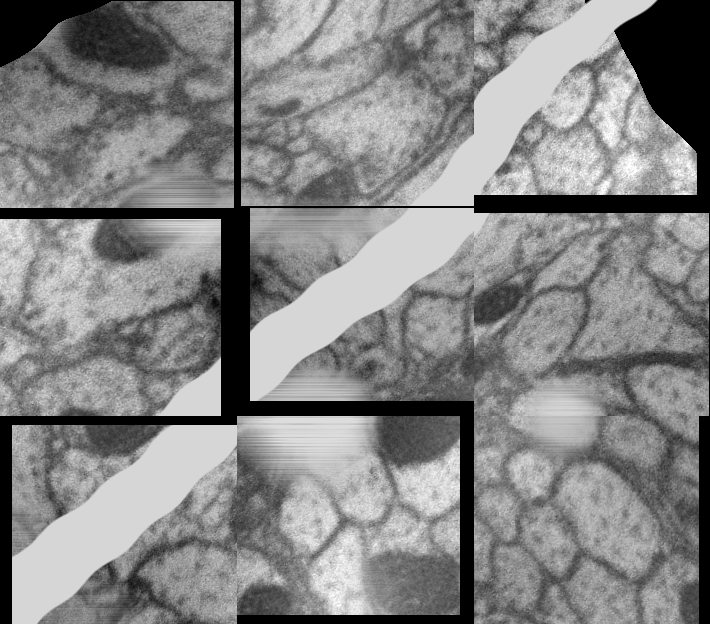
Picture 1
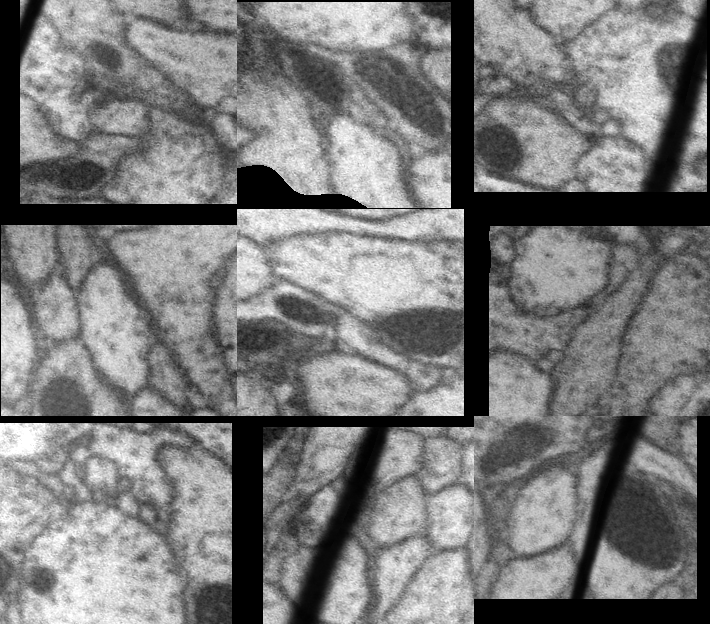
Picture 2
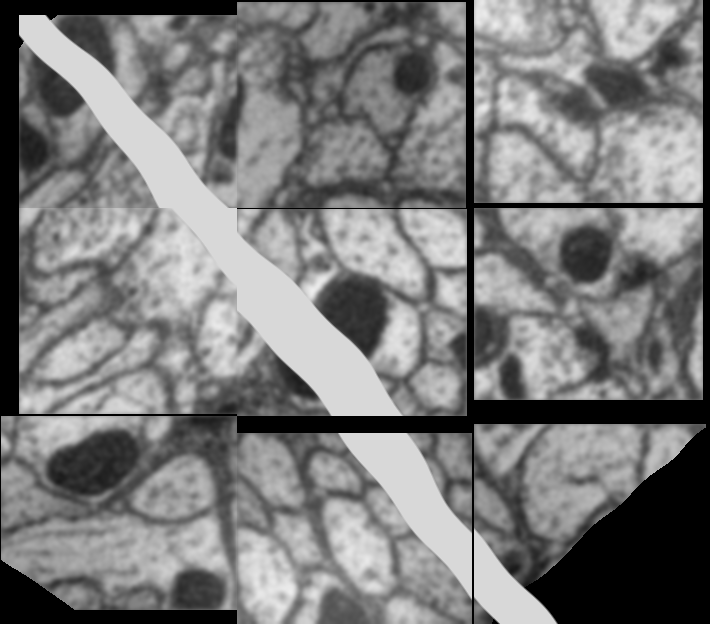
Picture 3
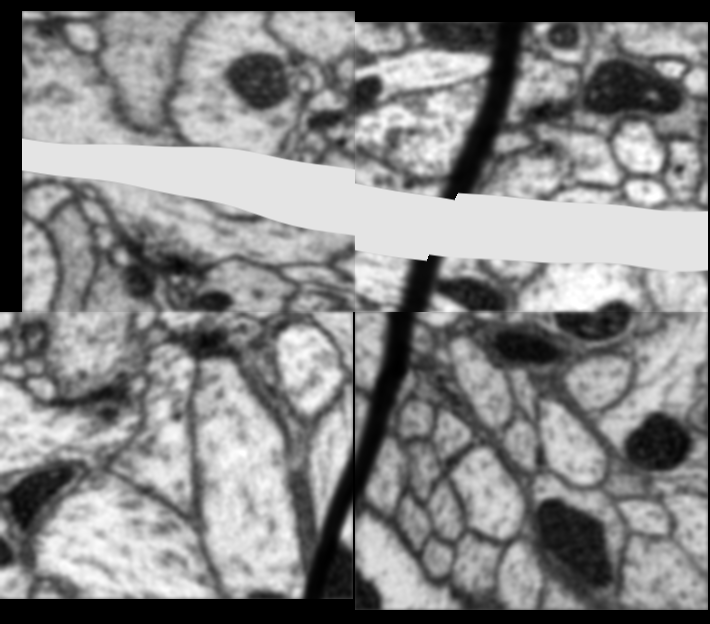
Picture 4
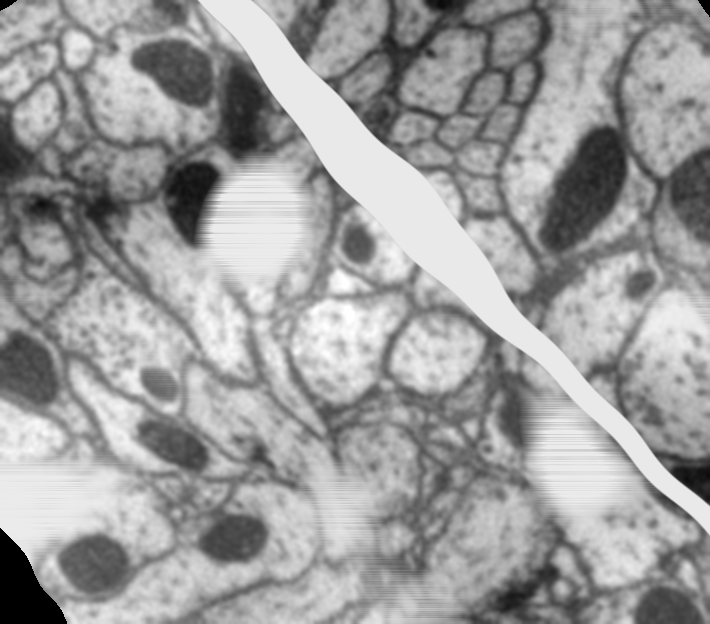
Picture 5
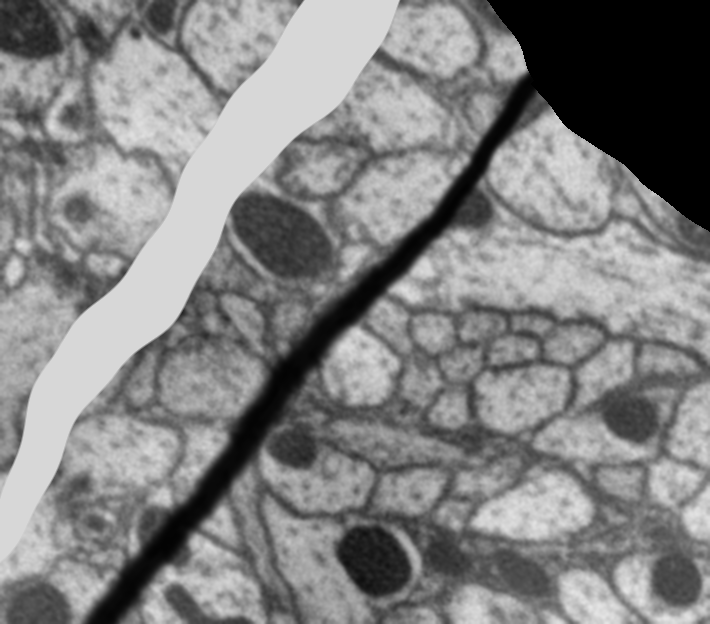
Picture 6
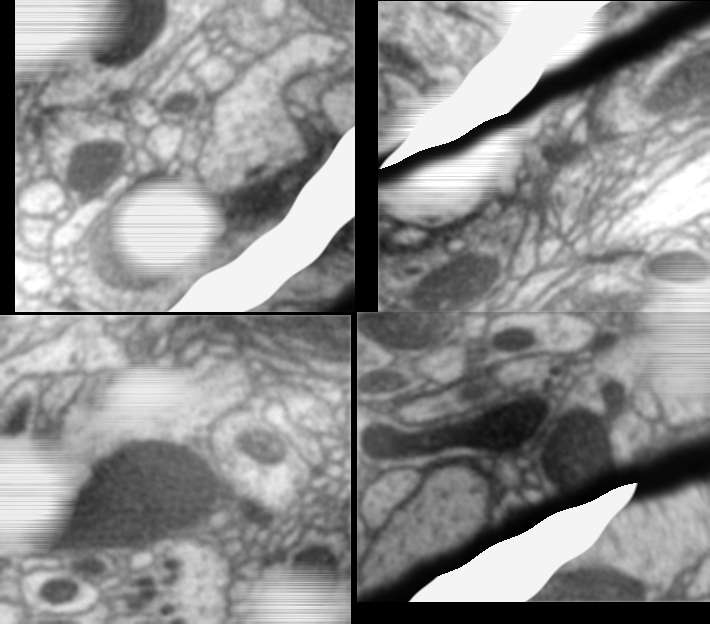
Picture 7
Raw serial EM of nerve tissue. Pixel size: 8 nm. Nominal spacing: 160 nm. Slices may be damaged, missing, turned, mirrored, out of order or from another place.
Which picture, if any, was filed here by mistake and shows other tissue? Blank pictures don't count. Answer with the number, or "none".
7

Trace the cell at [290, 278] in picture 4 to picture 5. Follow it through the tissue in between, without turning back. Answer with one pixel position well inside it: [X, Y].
[284, 386]

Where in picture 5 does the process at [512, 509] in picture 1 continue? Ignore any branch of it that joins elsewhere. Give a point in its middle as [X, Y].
[459, 127]

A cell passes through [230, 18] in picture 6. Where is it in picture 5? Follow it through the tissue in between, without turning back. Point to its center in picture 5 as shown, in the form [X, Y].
[683, 401]

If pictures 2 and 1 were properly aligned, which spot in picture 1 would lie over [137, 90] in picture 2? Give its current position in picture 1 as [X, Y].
[320, 95]

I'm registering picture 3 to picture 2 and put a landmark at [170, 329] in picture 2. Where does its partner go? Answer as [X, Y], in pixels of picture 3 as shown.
[232, 604]

